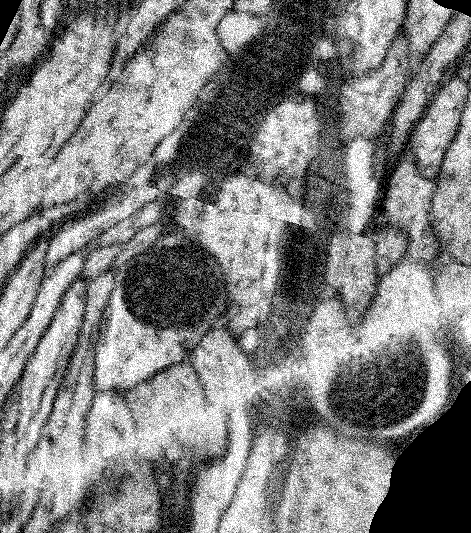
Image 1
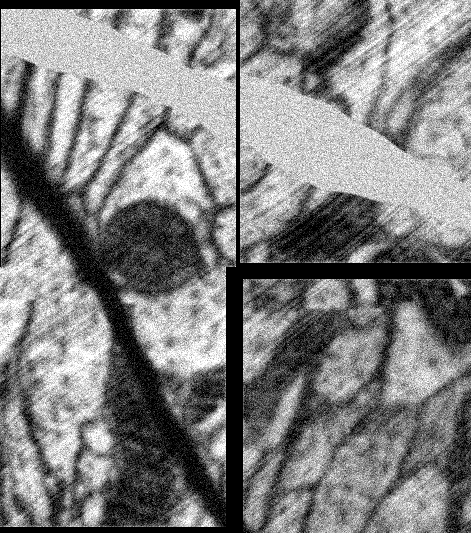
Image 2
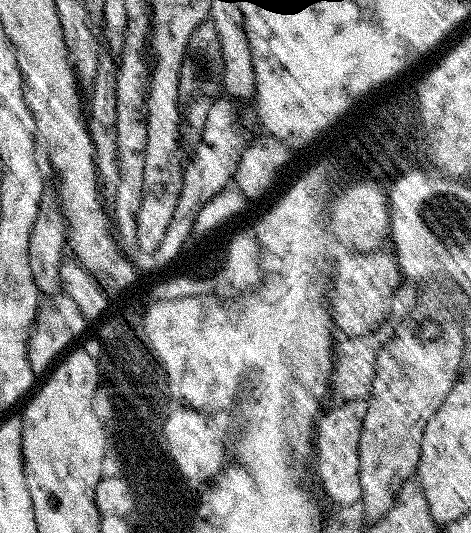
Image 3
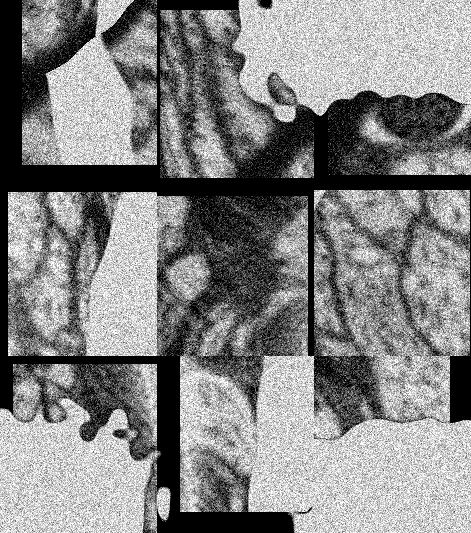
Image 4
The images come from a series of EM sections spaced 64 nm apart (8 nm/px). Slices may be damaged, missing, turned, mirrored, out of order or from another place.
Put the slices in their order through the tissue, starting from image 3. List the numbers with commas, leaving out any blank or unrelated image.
3, 4, 2, 1

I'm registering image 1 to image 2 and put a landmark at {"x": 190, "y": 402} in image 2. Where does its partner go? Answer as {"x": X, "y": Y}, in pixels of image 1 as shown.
{"x": 307, "y": 172}

